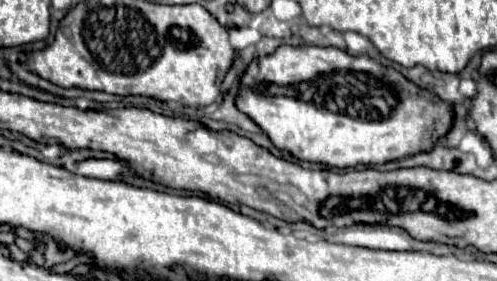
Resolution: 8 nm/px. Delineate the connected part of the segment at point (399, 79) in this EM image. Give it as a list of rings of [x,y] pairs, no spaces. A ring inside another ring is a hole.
[[[282,45],[276,49],[276,53],[252,61],[242,77],[236,105],[264,129],[264,133],[278,149],[290,151],[298,159],[324,163],[338,169],[354,167],[360,163],[382,165],[430,151],[448,135],[454,121],[452,103],[442,101],[438,95],[434,95],[432,101],[432,91],[426,91],[408,81],[400,71],[384,67],[366,55],[352,57],[336,47],[312,45]]]

